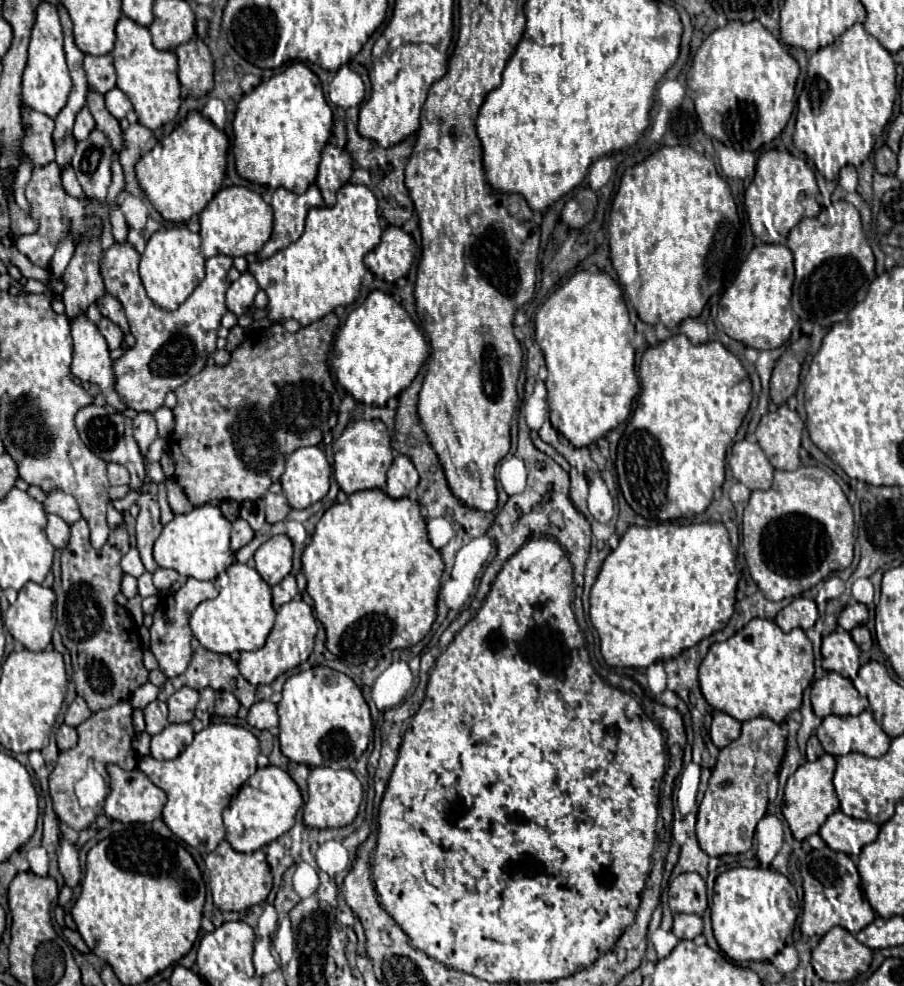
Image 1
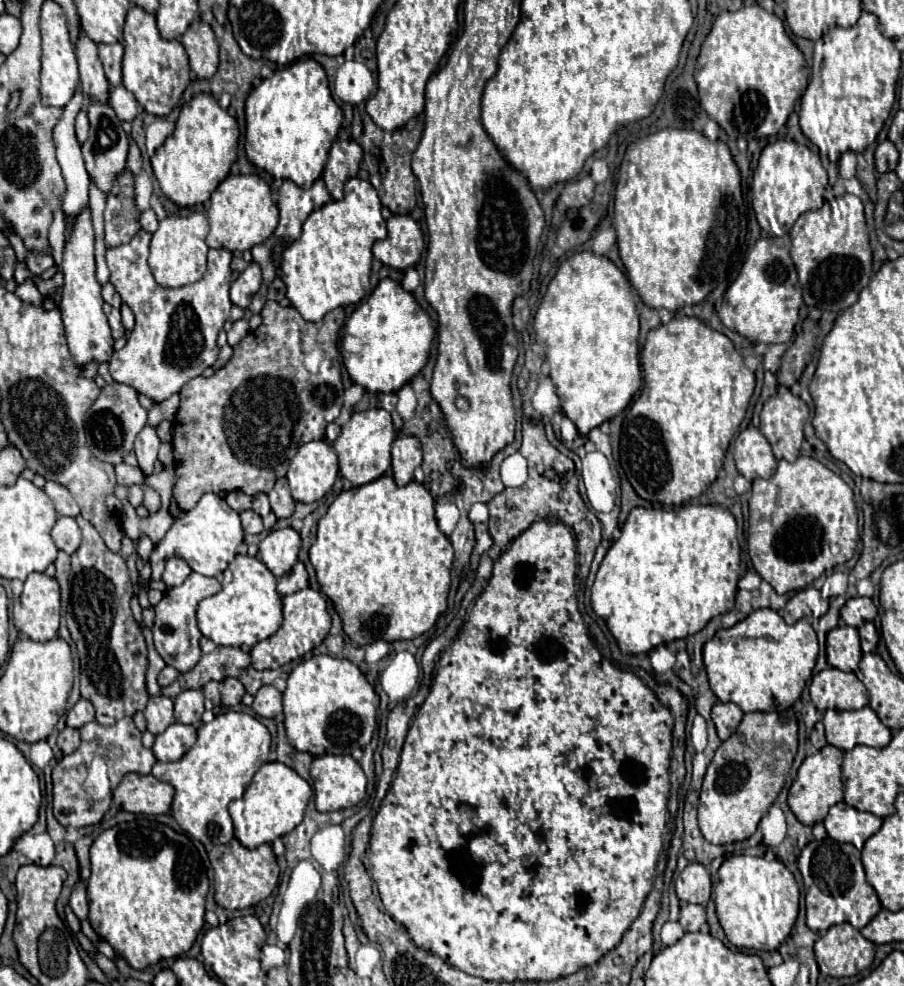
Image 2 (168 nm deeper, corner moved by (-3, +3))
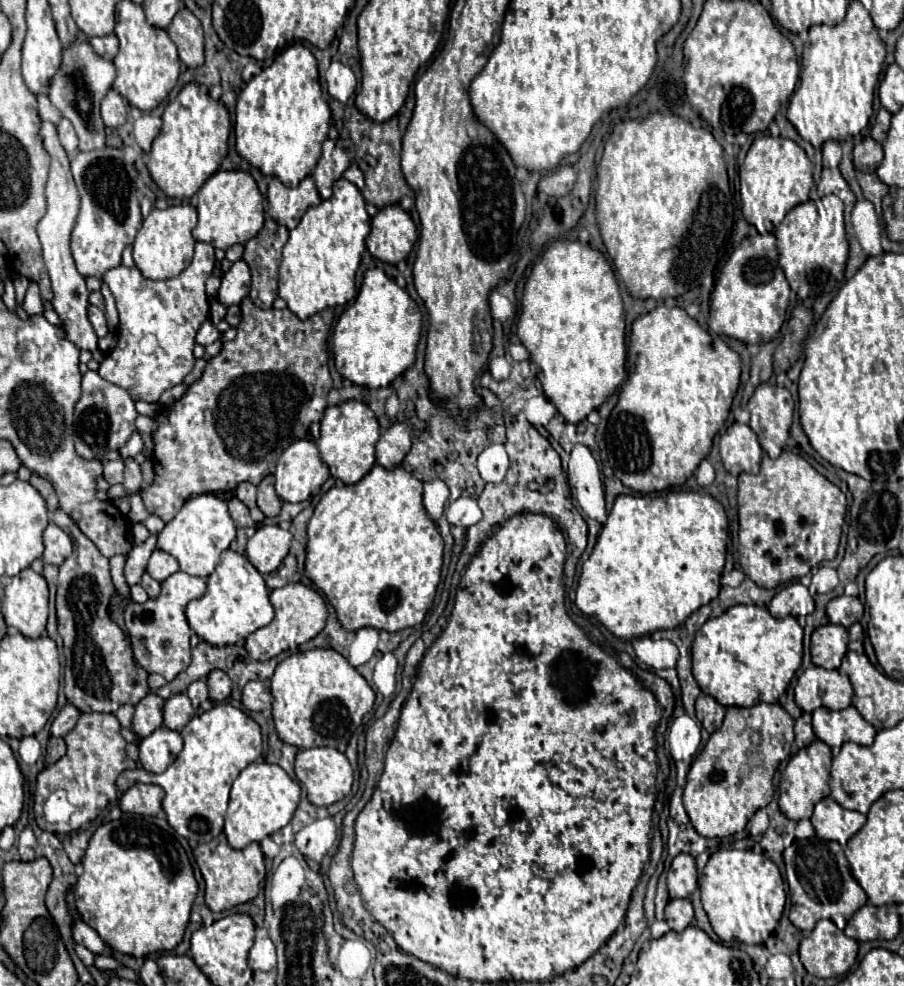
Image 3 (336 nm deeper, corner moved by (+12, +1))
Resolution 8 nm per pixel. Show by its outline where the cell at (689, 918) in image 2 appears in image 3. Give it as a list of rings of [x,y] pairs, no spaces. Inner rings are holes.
[[[671,899],[665,907],[665,921],[673,931],[683,931],[693,921],[693,905],[689,899]]]

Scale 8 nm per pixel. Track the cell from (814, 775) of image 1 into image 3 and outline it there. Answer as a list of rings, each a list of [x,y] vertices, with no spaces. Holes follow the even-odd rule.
[[[813,741],[809,747],[799,749],[789,765],[785,767],[779,783],[779,809],[791,821],[809,819],[813,815],[813,807],[829,797],[829,769],[831,769],[831,749],[823,741]]]

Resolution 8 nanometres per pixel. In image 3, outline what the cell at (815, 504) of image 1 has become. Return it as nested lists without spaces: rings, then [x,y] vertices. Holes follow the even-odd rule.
[[[783,451],[777,459],[763,457],[759,475],[741,473],[737,488],[739,519],[739,565],[743,573],[759,587],[775,589],[783,583],[801,579],[821,561],[835,559],[841,527],[845,521],[845,495],[829,479],[819,475],[803,457]]]

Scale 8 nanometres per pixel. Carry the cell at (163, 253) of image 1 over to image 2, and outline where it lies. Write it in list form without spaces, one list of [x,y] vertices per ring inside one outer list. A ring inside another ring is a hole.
[[[194,211],[188,217],[174,217],[168,215],[166,219],[160,221],[158,231],[152,235],[152,243],[150,243],[150,269],[154,279],[162,285],[162,287],[184,287],[190,283],[196,283],[198,279],[202,279],[204,271],[206,271],[206,253],[208,253],[208,245],[206,245],[206,235],[208,235],[210,227],[208,227],[208,219],[204,213]]]

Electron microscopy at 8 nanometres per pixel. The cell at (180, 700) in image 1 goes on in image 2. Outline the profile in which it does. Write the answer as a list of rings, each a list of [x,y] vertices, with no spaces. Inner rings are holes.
[[[186,689],[174,699],[174,717],[178,723],[200,725],[204,713],[204,695],[198,689]]]

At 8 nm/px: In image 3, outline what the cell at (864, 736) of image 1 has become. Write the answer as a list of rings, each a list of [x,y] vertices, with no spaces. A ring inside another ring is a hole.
[[[853,705],[843,711],[829,711],[823,707],[815,709],[813,731],[817,739],[833,749],[833,753],[837,753],[847,741],[857,745],[871,745],[875,739],[875,729],[865,723],[865,719],[861,719],[861,713]]]

